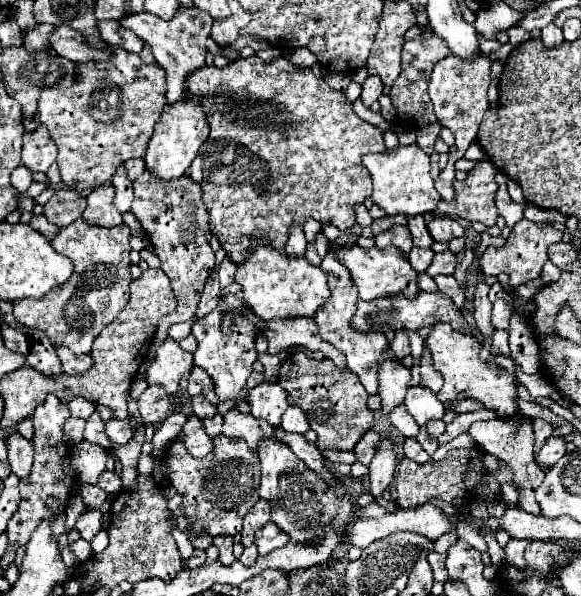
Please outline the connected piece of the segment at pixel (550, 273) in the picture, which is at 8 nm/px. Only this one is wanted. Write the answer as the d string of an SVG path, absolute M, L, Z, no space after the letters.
M547 262L547 264L543 266L543 272L541 272L543 284L553 284L553 282L559 280L559 276L561 276L561 270L559 270L553 262Z

